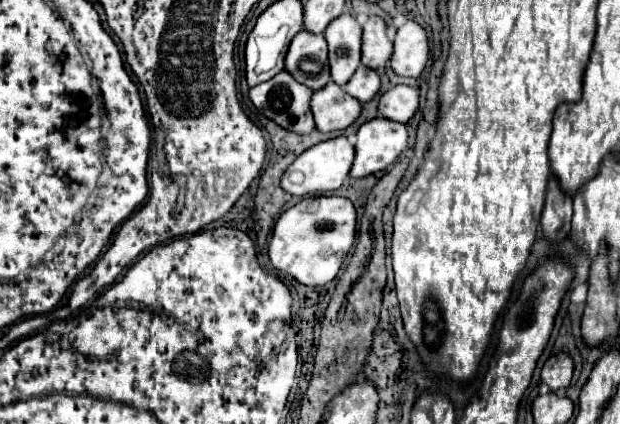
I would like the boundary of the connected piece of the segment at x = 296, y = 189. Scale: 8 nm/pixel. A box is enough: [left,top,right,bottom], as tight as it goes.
[281,135,355,197]

